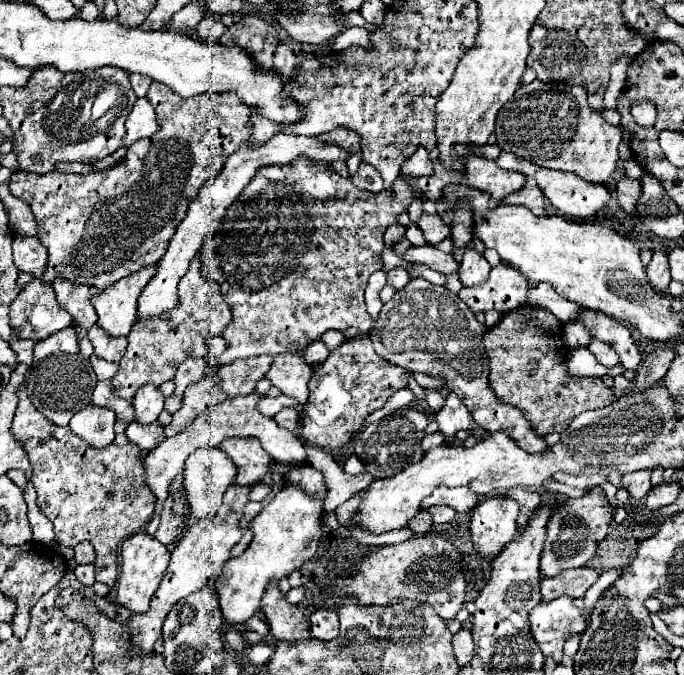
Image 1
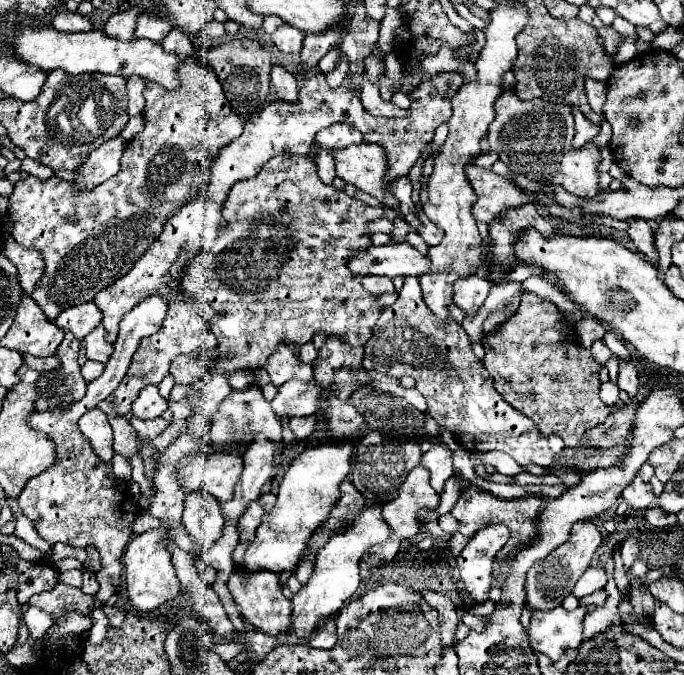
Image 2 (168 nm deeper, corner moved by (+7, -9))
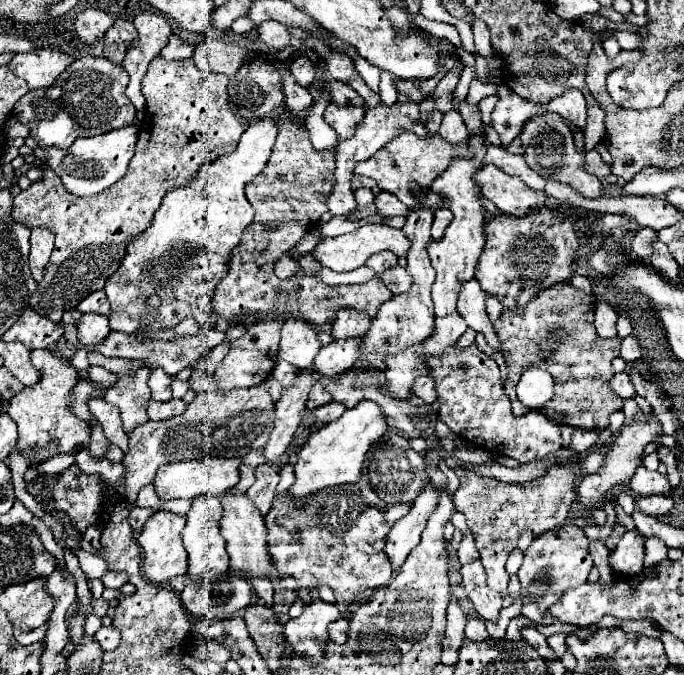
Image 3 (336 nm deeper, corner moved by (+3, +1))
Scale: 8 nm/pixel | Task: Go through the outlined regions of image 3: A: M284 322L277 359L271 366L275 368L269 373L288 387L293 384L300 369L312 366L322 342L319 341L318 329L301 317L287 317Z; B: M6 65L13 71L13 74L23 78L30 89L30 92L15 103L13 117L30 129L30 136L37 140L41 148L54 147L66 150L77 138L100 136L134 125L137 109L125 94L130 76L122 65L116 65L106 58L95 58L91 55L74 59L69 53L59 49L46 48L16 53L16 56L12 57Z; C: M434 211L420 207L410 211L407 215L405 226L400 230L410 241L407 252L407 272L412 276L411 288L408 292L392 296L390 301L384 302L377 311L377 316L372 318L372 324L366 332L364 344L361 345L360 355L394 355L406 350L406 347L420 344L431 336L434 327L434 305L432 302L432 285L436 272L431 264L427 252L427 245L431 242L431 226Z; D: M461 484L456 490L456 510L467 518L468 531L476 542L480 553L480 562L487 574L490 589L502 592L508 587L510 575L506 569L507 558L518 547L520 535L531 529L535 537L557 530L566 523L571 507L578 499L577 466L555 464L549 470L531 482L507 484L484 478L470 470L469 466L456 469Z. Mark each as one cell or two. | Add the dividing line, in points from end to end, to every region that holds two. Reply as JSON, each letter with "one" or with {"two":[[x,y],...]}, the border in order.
{"A":{"two":[[277,359],[284,359],[299,369]]},"B":{"two":[[74,59],[51,85],[30,90]]},"C":"one","D":"one"}

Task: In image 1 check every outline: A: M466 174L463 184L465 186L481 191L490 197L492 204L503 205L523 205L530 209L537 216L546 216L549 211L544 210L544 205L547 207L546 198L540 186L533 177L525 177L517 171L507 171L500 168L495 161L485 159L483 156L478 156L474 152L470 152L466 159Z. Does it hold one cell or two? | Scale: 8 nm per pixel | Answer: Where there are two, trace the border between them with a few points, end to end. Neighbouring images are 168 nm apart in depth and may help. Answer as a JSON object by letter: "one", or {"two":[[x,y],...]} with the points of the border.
{"A":{"two":[[527,178],[520,188],[511,192],[501,203]]}}

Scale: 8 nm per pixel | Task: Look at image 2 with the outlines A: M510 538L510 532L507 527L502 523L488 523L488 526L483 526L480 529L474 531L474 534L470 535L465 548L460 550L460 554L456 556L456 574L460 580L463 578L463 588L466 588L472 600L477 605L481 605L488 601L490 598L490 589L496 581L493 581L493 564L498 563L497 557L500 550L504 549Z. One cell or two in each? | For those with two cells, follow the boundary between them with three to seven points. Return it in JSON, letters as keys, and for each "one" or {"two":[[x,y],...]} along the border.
{"A":"one"}

